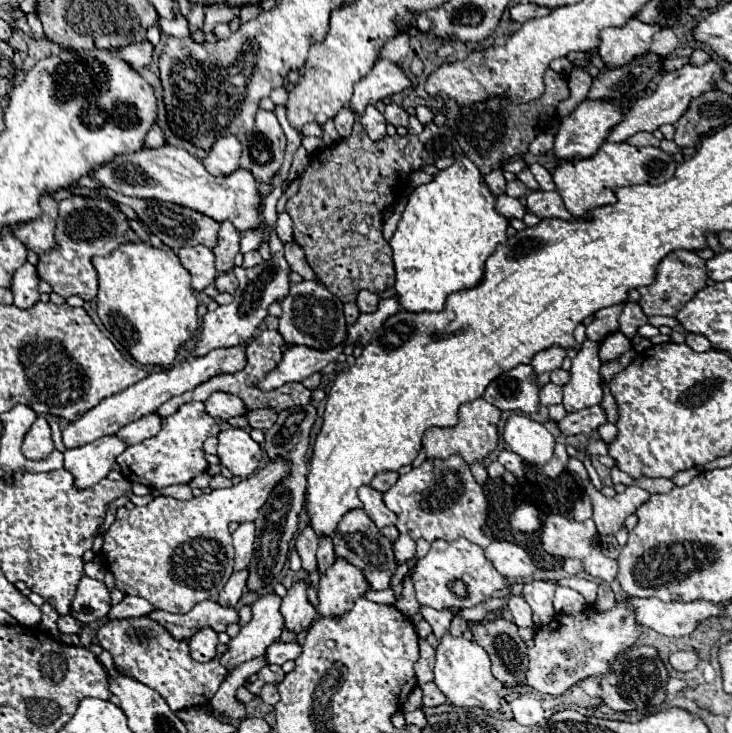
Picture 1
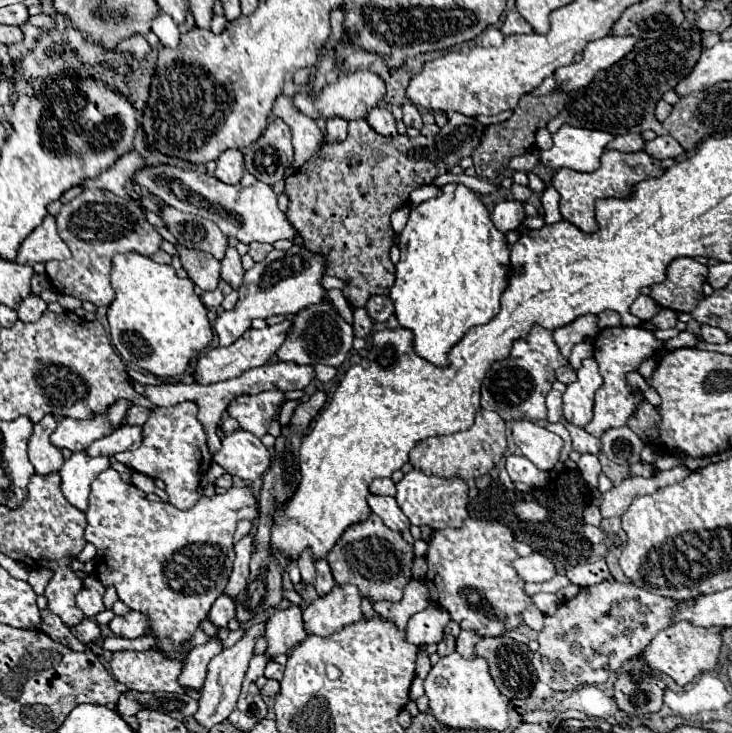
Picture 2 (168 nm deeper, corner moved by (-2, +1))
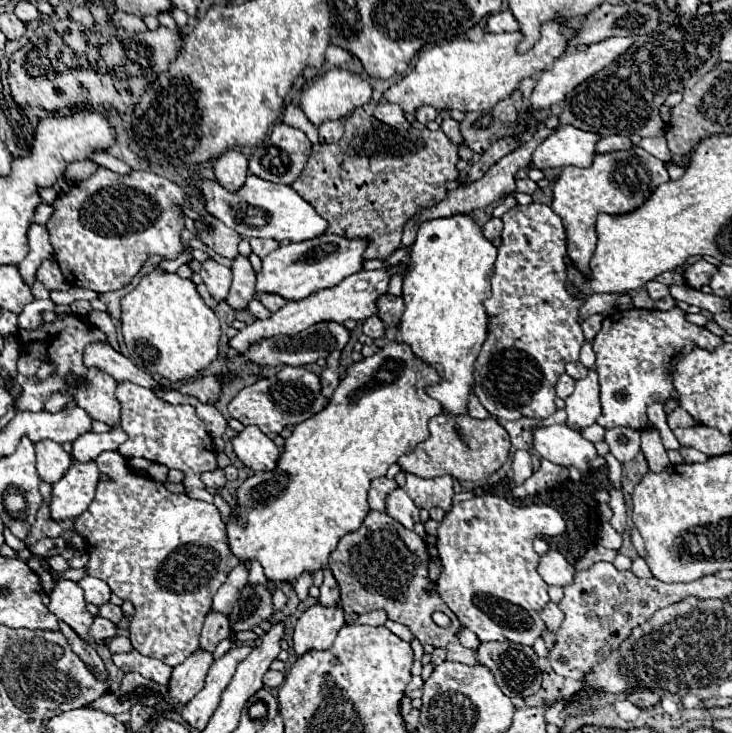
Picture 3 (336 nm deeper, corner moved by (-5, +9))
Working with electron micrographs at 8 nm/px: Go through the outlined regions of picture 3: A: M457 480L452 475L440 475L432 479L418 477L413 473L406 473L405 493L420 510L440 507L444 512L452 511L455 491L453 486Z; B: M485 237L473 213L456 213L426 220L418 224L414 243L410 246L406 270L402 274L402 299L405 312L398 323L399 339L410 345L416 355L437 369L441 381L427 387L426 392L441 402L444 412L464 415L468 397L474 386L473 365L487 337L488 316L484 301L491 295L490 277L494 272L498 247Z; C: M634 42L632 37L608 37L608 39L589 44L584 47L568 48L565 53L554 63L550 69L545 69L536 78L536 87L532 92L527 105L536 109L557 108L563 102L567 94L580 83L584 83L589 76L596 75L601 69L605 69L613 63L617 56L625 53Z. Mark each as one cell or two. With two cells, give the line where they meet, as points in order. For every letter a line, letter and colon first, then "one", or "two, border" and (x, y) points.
A: one
B: one
C: one

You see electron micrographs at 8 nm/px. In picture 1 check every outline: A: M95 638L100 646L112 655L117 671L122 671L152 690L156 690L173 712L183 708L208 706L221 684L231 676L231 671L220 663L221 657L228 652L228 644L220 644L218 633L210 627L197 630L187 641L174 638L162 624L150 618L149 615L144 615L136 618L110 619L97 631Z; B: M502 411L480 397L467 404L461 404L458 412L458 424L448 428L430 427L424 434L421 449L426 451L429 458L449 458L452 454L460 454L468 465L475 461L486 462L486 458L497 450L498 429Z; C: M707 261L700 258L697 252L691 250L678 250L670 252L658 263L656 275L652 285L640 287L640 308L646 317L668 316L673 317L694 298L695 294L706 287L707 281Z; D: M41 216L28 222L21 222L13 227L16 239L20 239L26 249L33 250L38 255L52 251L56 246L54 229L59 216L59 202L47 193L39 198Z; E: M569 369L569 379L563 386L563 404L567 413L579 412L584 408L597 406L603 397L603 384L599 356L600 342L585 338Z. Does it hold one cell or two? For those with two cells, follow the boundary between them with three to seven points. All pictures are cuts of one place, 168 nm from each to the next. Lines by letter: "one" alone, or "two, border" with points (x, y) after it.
A: two, border (188, 641), (189, 654), (198, 661), (209, 660), (215, 654), (218, 642)
B: one
C: one
D: one
E: one

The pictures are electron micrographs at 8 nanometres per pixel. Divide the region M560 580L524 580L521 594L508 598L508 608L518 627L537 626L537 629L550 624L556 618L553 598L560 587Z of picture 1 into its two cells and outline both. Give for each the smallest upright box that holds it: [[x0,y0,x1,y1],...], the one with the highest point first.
[[522,580,560,629],[507,594,535,627]]

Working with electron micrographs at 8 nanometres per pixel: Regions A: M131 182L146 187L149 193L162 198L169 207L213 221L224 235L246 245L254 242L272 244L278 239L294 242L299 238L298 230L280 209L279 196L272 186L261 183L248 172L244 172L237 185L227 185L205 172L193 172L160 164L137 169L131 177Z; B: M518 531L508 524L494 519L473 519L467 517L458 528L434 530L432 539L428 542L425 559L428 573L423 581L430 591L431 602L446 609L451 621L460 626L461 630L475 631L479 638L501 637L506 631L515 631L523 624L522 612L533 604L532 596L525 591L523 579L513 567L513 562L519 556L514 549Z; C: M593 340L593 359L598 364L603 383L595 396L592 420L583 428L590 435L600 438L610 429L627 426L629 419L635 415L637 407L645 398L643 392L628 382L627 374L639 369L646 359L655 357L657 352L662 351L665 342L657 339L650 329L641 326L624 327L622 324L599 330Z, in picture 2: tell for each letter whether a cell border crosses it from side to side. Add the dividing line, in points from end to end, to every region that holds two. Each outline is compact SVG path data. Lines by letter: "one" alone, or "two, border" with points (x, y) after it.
A: one
B: one
C: one

